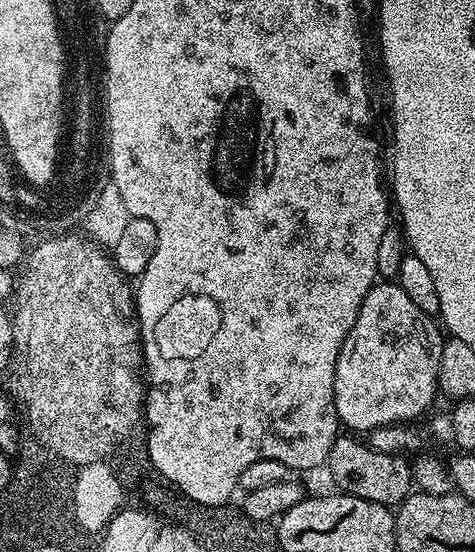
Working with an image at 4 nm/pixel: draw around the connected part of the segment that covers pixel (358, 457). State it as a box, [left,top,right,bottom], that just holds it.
[326,436,413,508]

